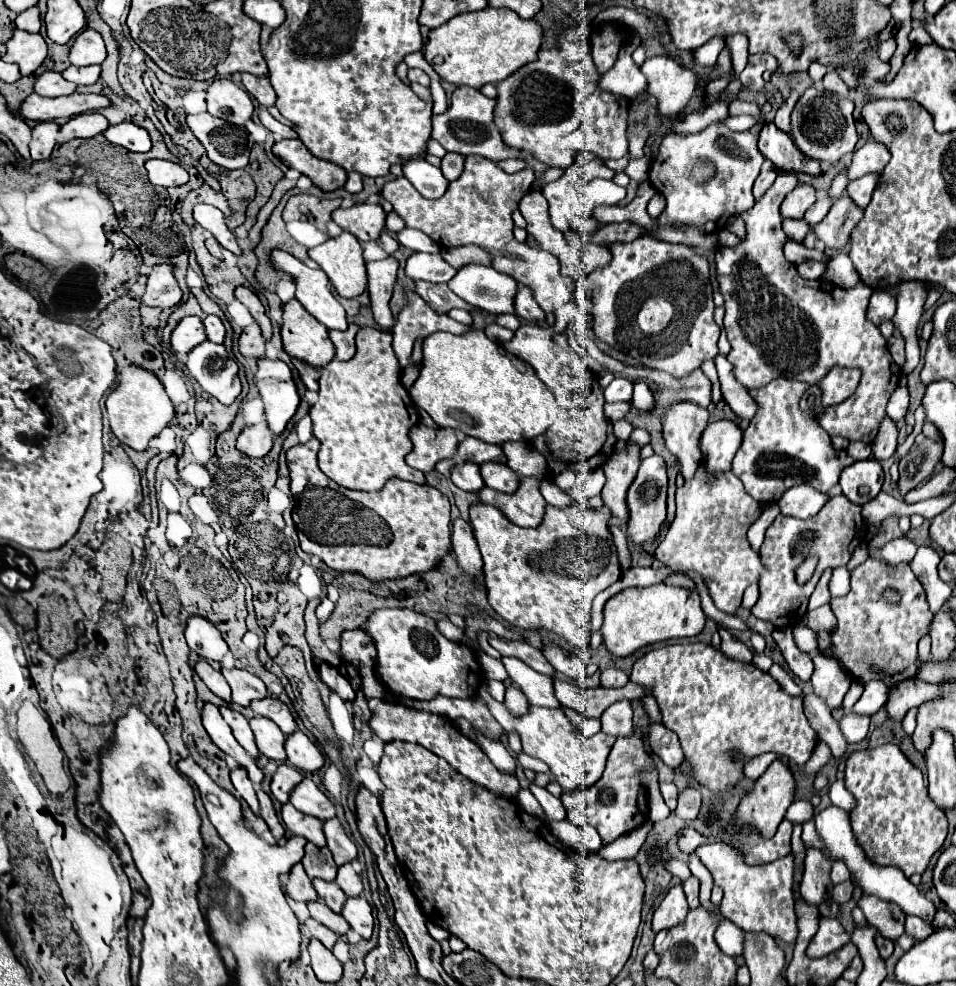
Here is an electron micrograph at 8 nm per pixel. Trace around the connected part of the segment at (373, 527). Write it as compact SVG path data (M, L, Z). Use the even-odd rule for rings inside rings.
M313 436L309 442L297 444L285 452L291 478L291 494L293 494L293 522L303 552L319 556L331 570L355 572L375 584L407 578L411 574L431 572L443 564L443 556L451 552L449 500L437 488L429 484L411 484L399 478L387 480L387 484L373 494L363 490L341 488L319 470L317 466L319 448L321 444ZM315 488L319 490L329 488L335 490L337 494L315 494Z

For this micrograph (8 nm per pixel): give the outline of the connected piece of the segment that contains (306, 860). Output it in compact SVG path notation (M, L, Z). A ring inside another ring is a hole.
M315 844L305 846L305 856L301 860L305 872L309 878L321 878L327 882L335 880L337 874L337 864L331 858L331 852L327 848L319 848Z

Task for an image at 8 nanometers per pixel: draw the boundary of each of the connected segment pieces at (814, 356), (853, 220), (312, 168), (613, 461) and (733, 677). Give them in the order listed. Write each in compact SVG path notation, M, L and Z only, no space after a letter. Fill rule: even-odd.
M781 172L763 198L741 214L747 226L745 240L737 246L717 248L715 270L719 292L725 298L723 324L731 342L727 360L733 364L735 378L747 388L763 388L781 376L809 384L803 402L811 394L817 396L815 420L831 438L841 436L871 444L885 416L889 394L895 388L887 340L865 318L873 290L863 282L845 290L825 280L805 280L797 274L795 264L785 260L783 244L787 236L781 232L779 206L795 186L797 176ZM833 366L859 368L861 380L853 396L839 404L823 406L819 382Z
M847 194L833 202L829 214L821 224L815 226L815 236L825 244L825 248L845 250L851 242L851 232L863 218L863 208L859 208Z
M281 140L275 142L271 152L293 170L299 170L303 176L307 176L313 186L317 186L323 192L333 192L337 188L343 188L347 180L347 172L339 168L337 164L331 164L327 160L315 158L301 140Z
M627 442L627 448L623 452L617 452L615 456L609 456L605 464L601 466L607 482L601 490L603 504L611 510L611 514L627 526L627 488L631 486L637 470L639 470L639 446Z
M667 644L651 650L633 664L629 680L651 692L659 704L665 728L671 728L681 740L685 760L691 766L691 776L715 794L737 786L737 782L745 776L743 766L747 760L765 752L777 752L791 758L797 766L803 766L819 742L815 730L803 714L801 698L787 696L771 674L761 672L753 664L731 660L711 644Z

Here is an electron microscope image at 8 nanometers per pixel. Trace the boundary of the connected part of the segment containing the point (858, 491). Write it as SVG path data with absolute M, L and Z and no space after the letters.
M875 458L853 462L841 472L839 484L853 504L863 506L881 492L883 468Z

